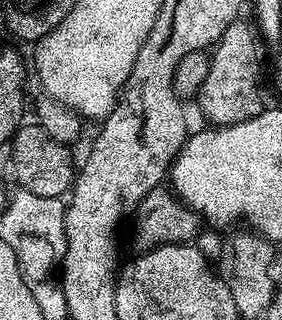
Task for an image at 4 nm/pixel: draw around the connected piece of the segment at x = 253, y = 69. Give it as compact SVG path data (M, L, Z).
M238 18L227 30L223 30L221 39L212 49L207 82L203 82L199 93L201 112L213 126L243 122L247 118L259 115L263 111L261 104L261 63L265 60L266 45L258 31L256 23Z

